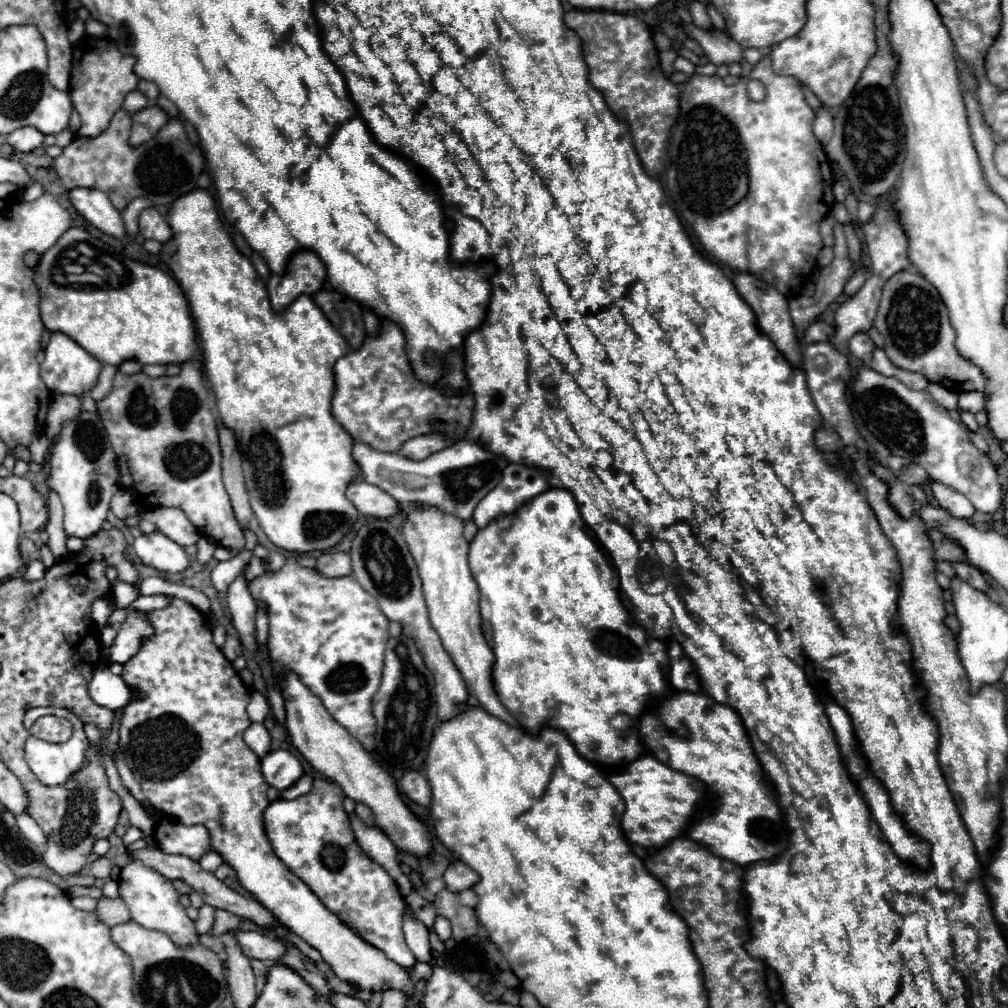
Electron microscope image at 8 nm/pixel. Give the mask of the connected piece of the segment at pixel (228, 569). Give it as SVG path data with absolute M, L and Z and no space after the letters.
M244 549L242 553L238 553L236 557L228 559L228 561L220 561L214 571L212 571L212 583L218 591L226 591L226 587L238 577L244 575L246 571L246 561L248 561L248 551Z

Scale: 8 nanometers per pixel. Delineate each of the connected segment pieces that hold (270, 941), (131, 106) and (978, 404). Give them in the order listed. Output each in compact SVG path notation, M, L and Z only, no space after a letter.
M238 931L236 937L240 939L242 951L244 955L248 955L250 959L272 959L272 961L280 961L282 955L286 953L286 945L280 939L274 939L266 933L260 931Z
M132 91L132 93L128 93L128 95L126 95L122 109L124 109L124 111L128 111L128 113L136 113L136 111L144 109L146 105L148 105L146 95L142 95L140 91Z
M968 391L968 393L960 393L960 409L984 409L986 411L986 393L980 391Z

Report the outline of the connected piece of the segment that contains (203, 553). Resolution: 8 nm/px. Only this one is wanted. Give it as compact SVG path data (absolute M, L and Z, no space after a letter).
M200 537L196 559L198 559L200 563L208 563L208 561L212 559L214 549L216 549L216 541L214 541L214 539L210 539L210 537Z

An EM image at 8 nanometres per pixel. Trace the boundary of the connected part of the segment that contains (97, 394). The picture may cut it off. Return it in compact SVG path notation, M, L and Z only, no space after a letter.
M104 365L104 367L102 367L96 387L90 389L90 397L92 397L94 401L100 401L102 397L106 397L106 395L110 393L110 389L112 389L112 379L114 379L114 373L116 373L116 371L118 371L118 369L112 367L112 365Z

